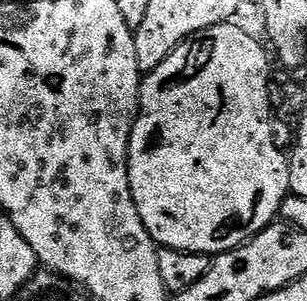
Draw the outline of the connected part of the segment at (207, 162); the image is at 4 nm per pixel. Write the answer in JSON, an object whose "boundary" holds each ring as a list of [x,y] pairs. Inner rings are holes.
{"boundary":[[[235,24],[214,25],[205,31],[194,33],[193,36],[181,42],[152,73],[146,74],[139,86],[139,116],[135,118],[135,126],[131,132],[131,146],[127,152],[127,178],[131,188],[131,198],[141,215],[141,223],[145,223],[156,246],[164,249],[208,255],[228,253],[231,249],[244,245],[246,241],[256,237],[264,227],[272,224],[279,217],[281,203],[291,193],[289,157],[286,152],[282,153],[275,146],[275,133],[271,130],[271,109],[273,113],[273,101],[271,105],[272,58],[262,40],[259,42],[253,34],[246,33],[241,26]]]}

